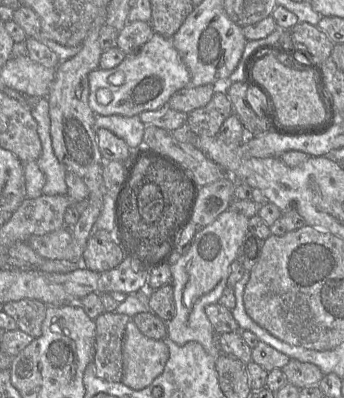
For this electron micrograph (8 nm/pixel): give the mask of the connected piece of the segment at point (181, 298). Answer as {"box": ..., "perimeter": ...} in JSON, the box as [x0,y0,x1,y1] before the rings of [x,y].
{"box":[167,208,249,359],"perimeter":[[[229,208],[217,219],[195,235],[189,248],[177,254],[169,264],[172,274],[171,286],[175,302],[175,316],[167,324],[167,337],[178,345],[195,341],[201,344],[210,356],[216,359],[222,352],[217,344],[217,333],[211,325],[205,309],[219,303],[227,287],[230,266],[236,260],[238,250],[249,233],[249,218]]]}

